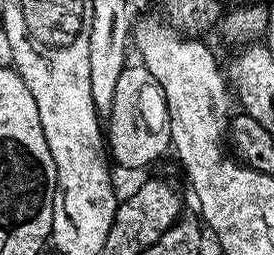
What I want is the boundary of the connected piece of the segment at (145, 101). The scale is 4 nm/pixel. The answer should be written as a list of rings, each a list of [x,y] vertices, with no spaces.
[[[125,66],[116,82],[115,100],[112,101],[112,111],[108,118],[109,156],[115,164],[118,162],[120,166],[134,171],[137,167],[146,167],[156,162],[165,153],[166,147],[168,151],[170,146],[170,122],[164,89],[146,67]]]

